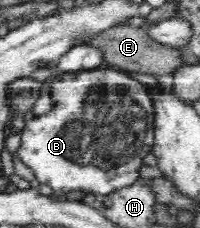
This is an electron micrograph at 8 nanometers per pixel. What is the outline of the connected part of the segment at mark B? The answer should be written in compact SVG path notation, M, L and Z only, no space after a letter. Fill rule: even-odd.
M102 66L57 73L50 82L50 96L54 104L52 111L43 115L27 111L24 114L25 126L20 131L22 141L18 156L34 172L35 183L51 186L54 197L71 190L108 195L143 178L139 170L143 170L143 158L151 154L155 138L154 100L147 85L119 68Z

